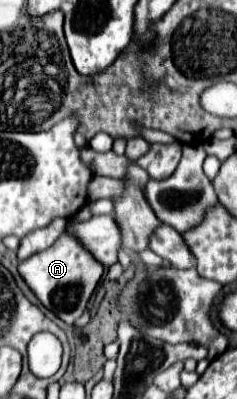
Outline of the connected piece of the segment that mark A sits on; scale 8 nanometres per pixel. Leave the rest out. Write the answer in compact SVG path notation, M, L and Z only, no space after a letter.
M63 233L49 249L43 249L21 261L19 273L47 309L51 309L67 325L73 325L83 315L85 305L103 275L103 265L97 263L75 237Z

